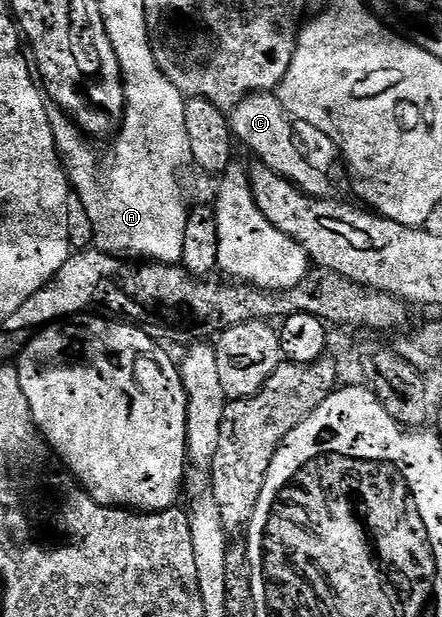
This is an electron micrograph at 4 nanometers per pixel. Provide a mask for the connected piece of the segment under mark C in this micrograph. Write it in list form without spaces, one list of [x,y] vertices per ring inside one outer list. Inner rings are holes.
[[[251,93],[242,103],[238,103],[231,110],[232,136],[237,142],[240,141],[256,156],[259,164],[270,167],[279,177],[284,177],[290,183],[308,194],[309,197],[325,197],[331,194],[330,181],[326,174],[322,173],[313,163],[306,161],[296,139],[292,135],[293,118],[282,107],[279,96],[272,93]]]

